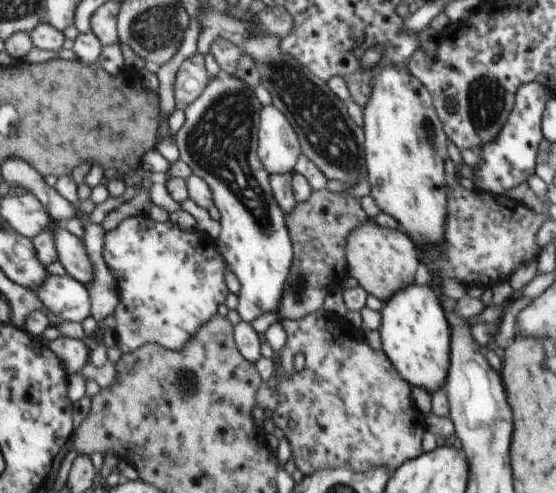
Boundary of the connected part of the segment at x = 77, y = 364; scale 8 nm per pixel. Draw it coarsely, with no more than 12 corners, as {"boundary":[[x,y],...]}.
{"boundary":[[60,335],[47,345],[64,364],[78,374],[90,349],[78,338]]}

